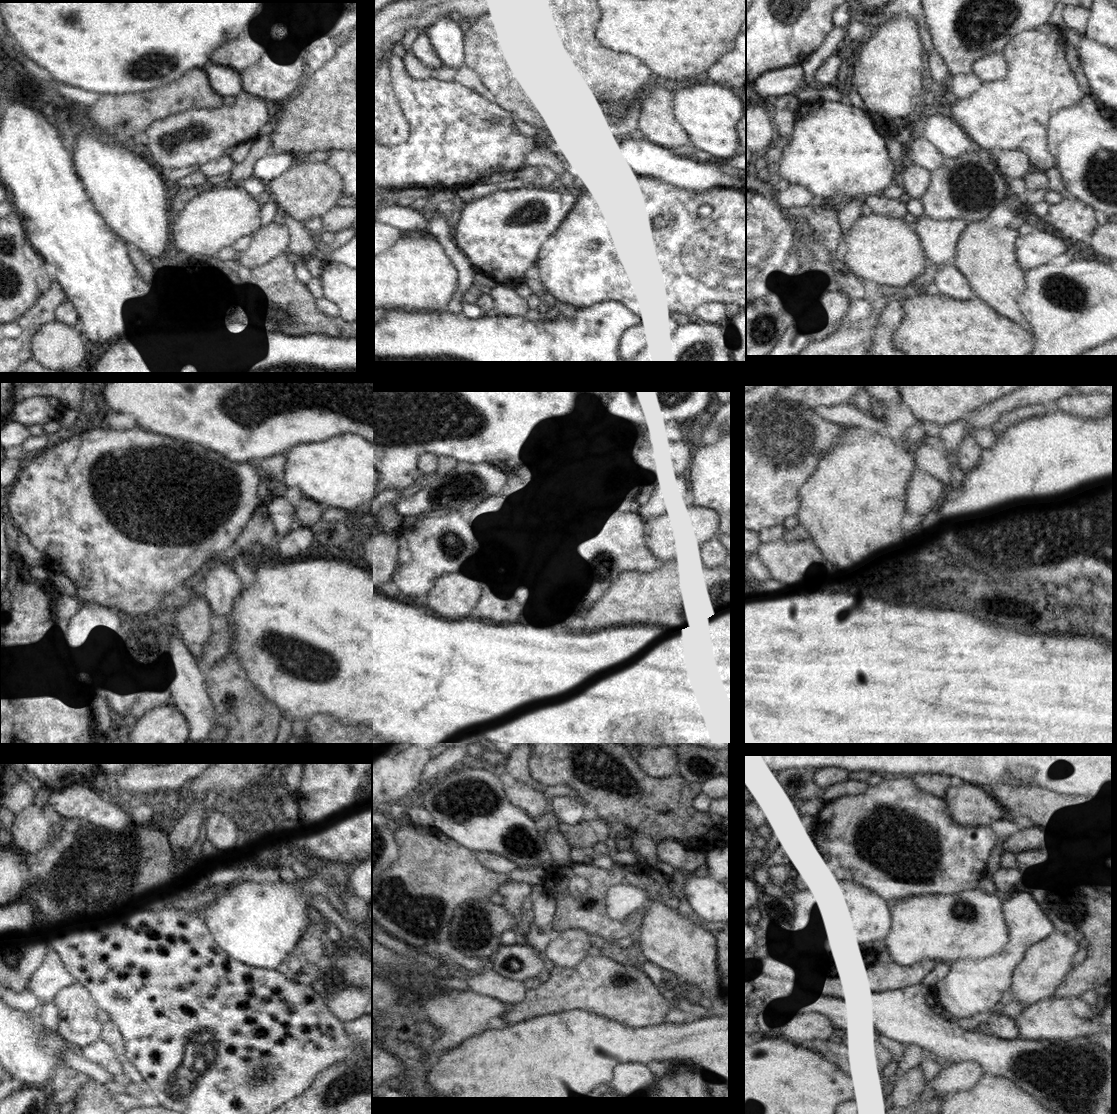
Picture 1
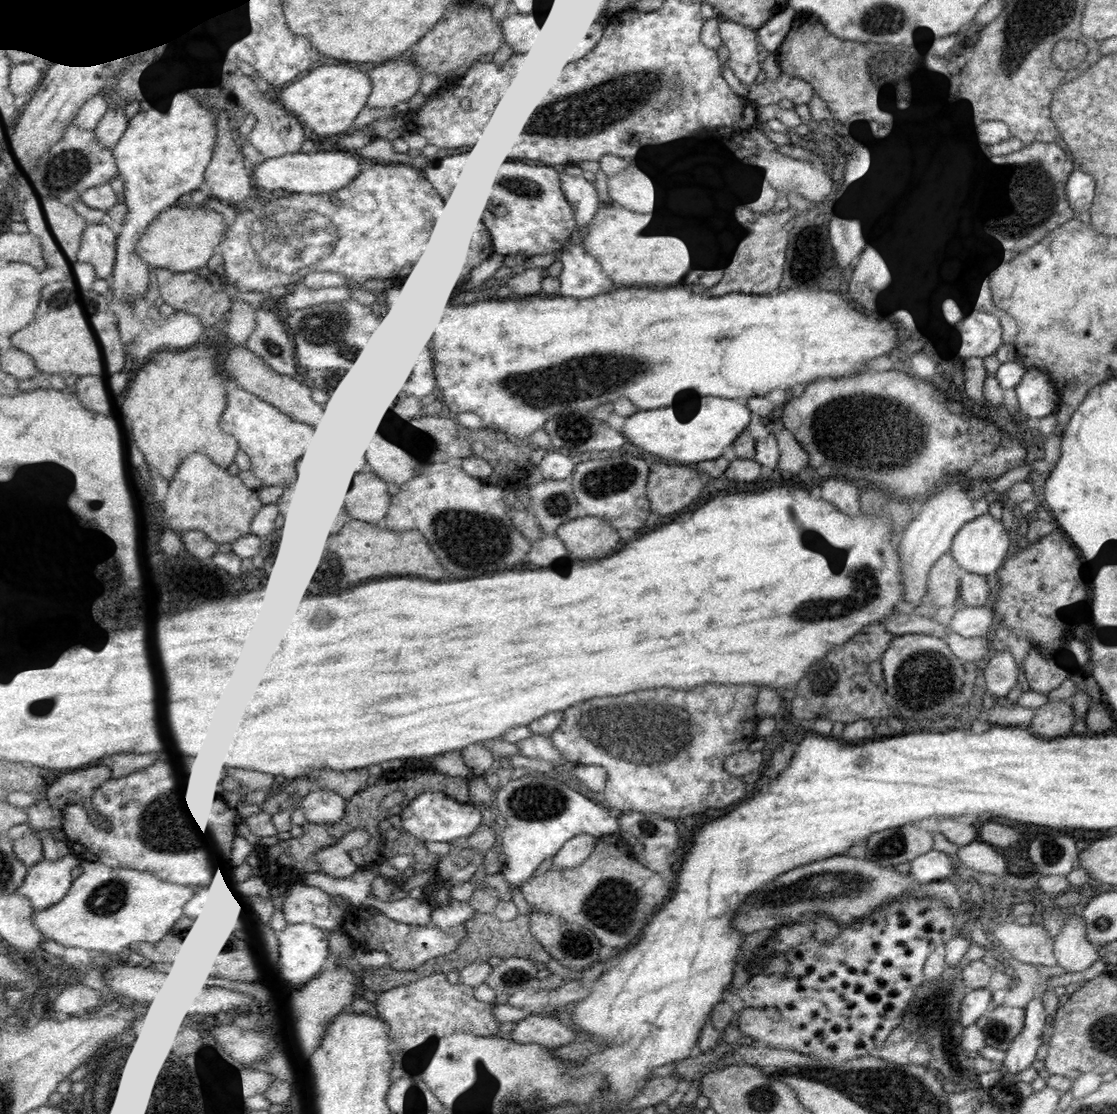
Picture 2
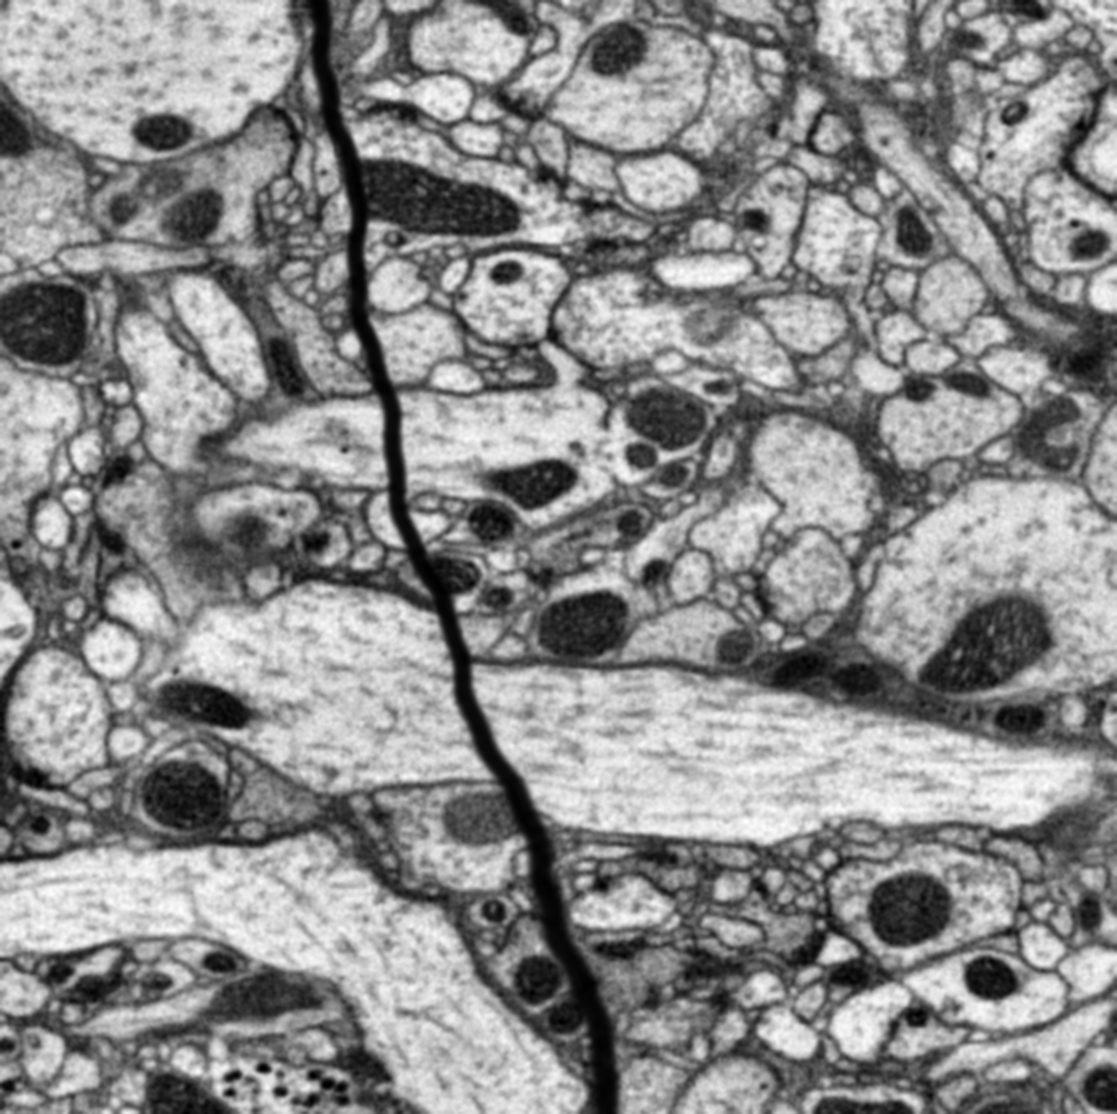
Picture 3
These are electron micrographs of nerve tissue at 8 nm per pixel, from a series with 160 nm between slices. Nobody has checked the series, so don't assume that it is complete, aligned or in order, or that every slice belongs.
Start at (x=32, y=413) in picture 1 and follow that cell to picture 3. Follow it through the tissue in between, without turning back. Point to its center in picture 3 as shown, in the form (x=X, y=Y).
(x=85, y=451)

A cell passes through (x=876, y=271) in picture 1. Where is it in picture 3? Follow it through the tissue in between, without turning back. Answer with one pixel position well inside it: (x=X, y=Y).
(x=805, y=324)

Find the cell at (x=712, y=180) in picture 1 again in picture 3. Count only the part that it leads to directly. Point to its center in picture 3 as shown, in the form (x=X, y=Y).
(x=677, y=272)

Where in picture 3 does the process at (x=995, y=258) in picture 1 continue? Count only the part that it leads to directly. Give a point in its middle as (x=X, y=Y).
(x=948, y=292)

